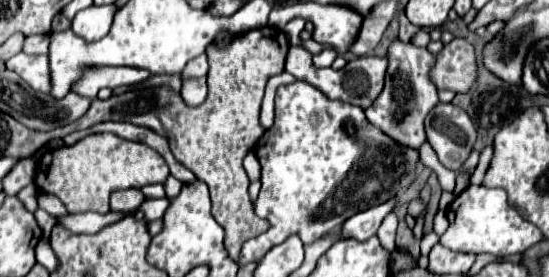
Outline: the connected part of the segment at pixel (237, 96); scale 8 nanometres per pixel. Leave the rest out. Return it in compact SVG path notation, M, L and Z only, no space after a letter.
M266 25L266 29L254 29L242 37L234 37L226 49L214 49L214 55L210 57L210 71L208 71L208 101L204 101L204 105L198 105L198 107L184 105L184 99L166 85L152 87L152 95L150 95L150 89L146 93L132 89L132 91L126 91L120 95L112 95L106 101L94 99L88 113L84 113L84 117L80 117L80 121L76 121L78 129L88 129L102 121L128 121L128 123L134 123L140 127L148 127L148 129L160 133L162 137L166 137L176 161L180 161L184 167L188 167L200 181L204 181L210 187L212 215L224 227L224 245L226 245L230 259L238 261L242 243L268 229L268 221L256 217L256 213L252 209L252 201L248 197L250 181L242 167L242 159L248 155L248 151L256 145L256 141L264 133L264 129L260 127L260 121L258 121L260 103L262 103L268 79L272 75L278 75L284 71L284 59L286 59L288 47L290 47L290 43L288 43L286 35L280 33L280 29L274 29L268 25Z

